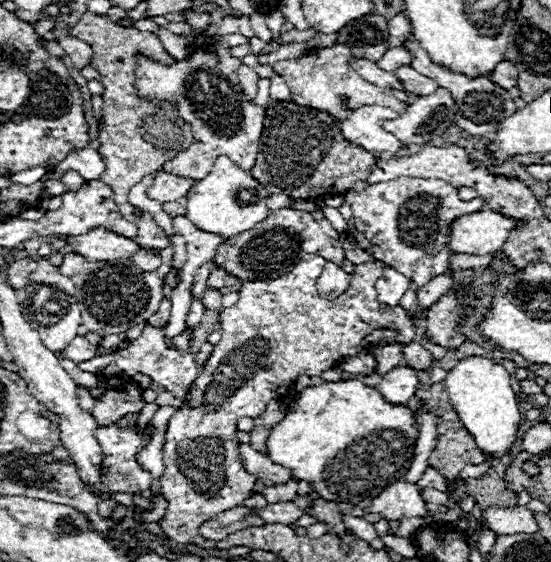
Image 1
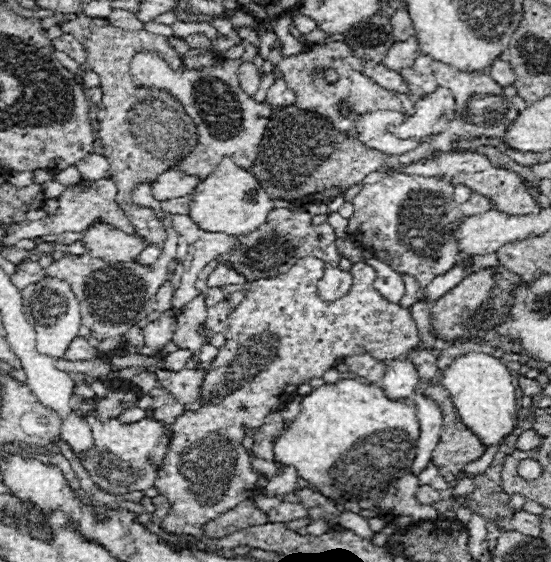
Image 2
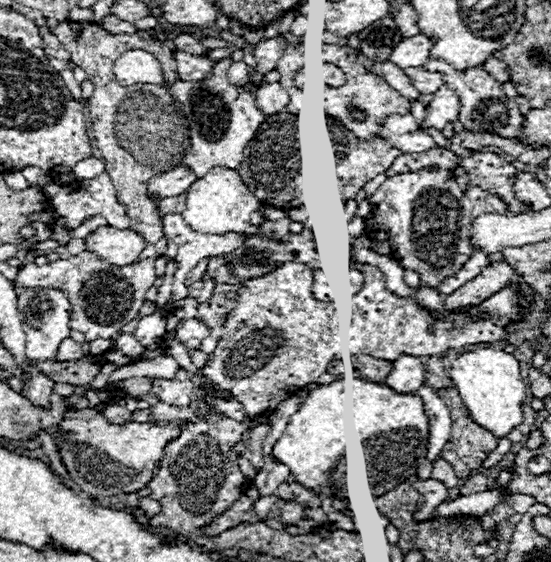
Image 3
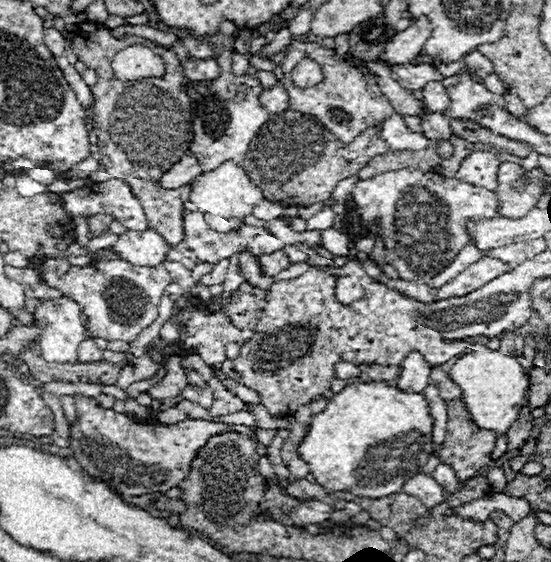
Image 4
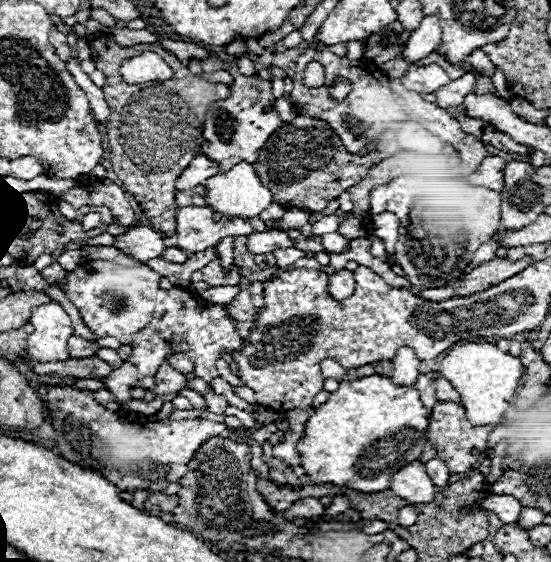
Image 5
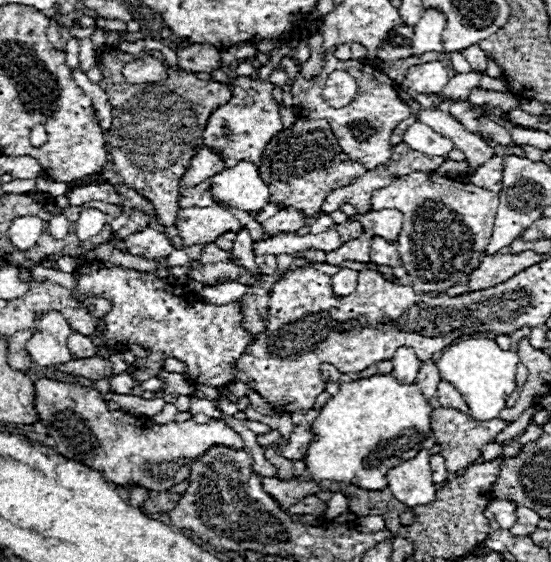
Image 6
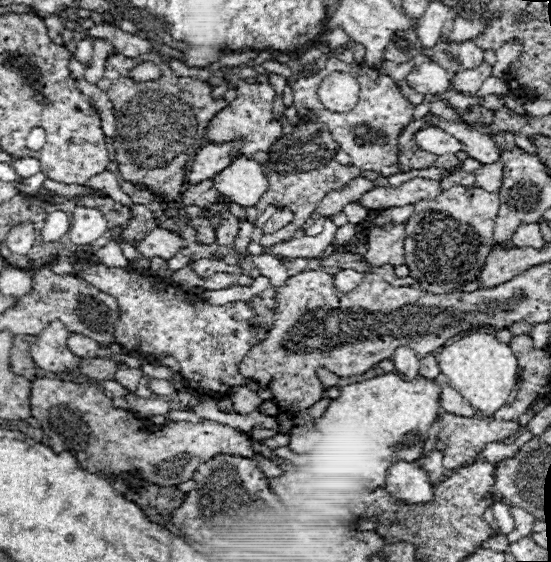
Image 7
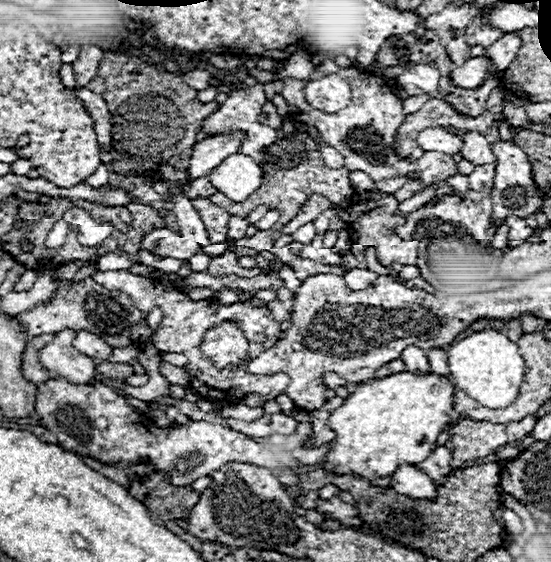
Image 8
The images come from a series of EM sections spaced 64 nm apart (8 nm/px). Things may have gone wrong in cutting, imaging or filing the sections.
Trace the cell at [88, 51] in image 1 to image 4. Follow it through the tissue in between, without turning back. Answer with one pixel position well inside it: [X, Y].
[53, 39]

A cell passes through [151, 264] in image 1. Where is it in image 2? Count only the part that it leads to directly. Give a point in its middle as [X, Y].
[148, 257]

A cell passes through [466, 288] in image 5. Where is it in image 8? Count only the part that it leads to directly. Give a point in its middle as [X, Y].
[526, 261]

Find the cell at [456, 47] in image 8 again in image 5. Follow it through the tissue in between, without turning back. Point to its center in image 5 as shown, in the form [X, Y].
[480, 61]

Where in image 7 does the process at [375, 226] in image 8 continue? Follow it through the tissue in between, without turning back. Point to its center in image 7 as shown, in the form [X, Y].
[384, 245]

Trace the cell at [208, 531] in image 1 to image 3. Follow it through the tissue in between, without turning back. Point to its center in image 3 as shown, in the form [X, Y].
[242, 512]

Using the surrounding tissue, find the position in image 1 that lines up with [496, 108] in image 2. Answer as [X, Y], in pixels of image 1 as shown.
[496, 108]

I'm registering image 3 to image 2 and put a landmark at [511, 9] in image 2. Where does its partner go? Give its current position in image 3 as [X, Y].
[513, 9]

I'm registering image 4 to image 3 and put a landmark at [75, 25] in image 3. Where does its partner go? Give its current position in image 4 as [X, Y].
[78, 21]

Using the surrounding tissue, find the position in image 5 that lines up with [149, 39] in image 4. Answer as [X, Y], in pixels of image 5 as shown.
[158, 42]

